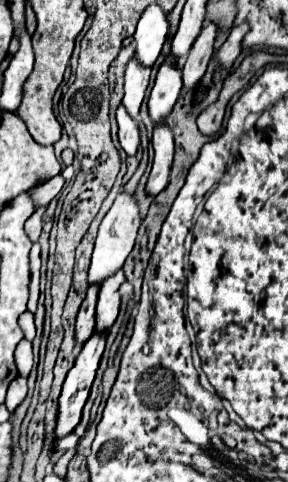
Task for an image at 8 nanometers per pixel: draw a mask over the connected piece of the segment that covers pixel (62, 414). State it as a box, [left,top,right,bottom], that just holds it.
[54,332,106,448]

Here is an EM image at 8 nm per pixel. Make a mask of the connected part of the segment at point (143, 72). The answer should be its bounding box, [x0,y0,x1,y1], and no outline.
[124,58,150,118]

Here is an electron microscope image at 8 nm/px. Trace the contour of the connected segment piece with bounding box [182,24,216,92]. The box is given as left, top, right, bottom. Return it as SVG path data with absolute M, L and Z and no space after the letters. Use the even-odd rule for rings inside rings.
M206 24L200 32L200 36L196 38L196 42L192 44L192 50L186 56L184 68L182 68L182 84L184 84L184 92L188 92L188 88L196 88L196 84L200 84L206 66L212 58L212 44L216 38L216 26L214 24Z

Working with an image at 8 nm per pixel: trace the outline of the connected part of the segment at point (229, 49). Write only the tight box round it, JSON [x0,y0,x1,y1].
[214,24,248,68]

